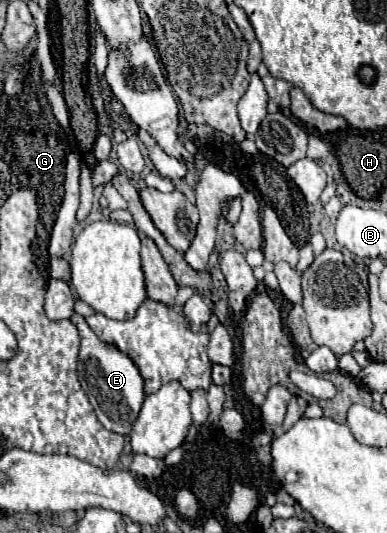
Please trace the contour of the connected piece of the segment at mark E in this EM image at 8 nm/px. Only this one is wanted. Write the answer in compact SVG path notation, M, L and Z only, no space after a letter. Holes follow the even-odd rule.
M73 314L71 318L79 330L80 349L79 362L77 362L77 378L81 382L81 388L87 392L89 402L95 408L95 414L99 418L99 422L117 434L129 434L137 416L139 416L139 408L141 402L145 398L145 390L143 390L143 378L135 366L135 362L121 352L117 346L113 344L105 344L101 342L95 332L87 326L87 322L83 320L83 316ZM89 360L97 360L95 366L89 364Z

